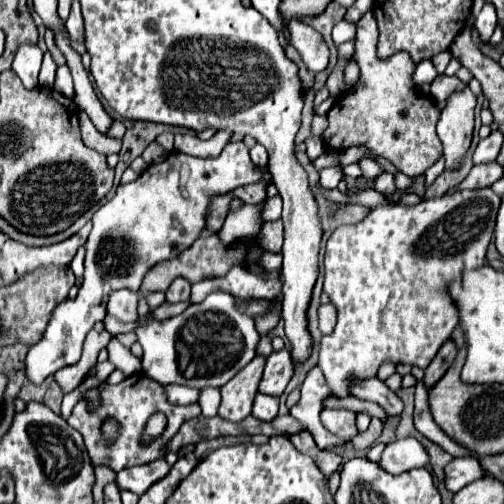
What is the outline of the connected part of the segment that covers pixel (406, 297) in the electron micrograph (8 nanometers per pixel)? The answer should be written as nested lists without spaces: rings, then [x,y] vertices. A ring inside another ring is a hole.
[[[491,187],[475,191],[459,189],[431,201],[423,199],[411,207],[387,203],[371,209],[361,223],[343,225],[333,231],[325,253],[325,293],[337,307],[339,319],[333,335],[321,339],[319,367],[337,397],[349,395],[351,377],[375,377],[383,361],[427,369],[457,325],[457,309],[449,295],[445,295],[445,285],[461,277],[465,267],[481,267],[485,263],[499,203],[501,199]]]

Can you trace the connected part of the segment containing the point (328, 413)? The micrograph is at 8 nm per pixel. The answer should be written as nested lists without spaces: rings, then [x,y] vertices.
[[[323,409],[321,421],[337,437],[353,439],[357,435],[355,413],[353,411],[347,411],[347,409]]]

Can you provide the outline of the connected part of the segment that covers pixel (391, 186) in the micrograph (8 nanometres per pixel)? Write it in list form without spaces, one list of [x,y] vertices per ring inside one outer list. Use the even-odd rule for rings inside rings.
[[[383,173],[383,175],[379,175],[379,177],[375,179],[375,189],[377,189],[379,193],[383,193],[383,195],[393,195],[393,193],[397,191],[393,175],[391,175],[391,173]]]

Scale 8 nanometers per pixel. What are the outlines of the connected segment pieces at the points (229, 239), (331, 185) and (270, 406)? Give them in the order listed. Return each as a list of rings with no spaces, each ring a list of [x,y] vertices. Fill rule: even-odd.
[[[261,203],[259,205],[245,205],[231,211],[225,219],[221,229],[221,243],[231,245],[237,239],[251,239],[261,229]]]
[[[339,165],[325,167],[325,169],[321,169],[321,181],[319,183],[321,183],[323,189],[335,189],[339,185],[341,177],[343,177],[343,173],[341,173]]]
[[[257,393],[255,403],[253,403],[253,411],[251,415],[259,421],[273,421],[277,417],[279,411],[279,399],[277,397],[269,397],[263,393]]]

